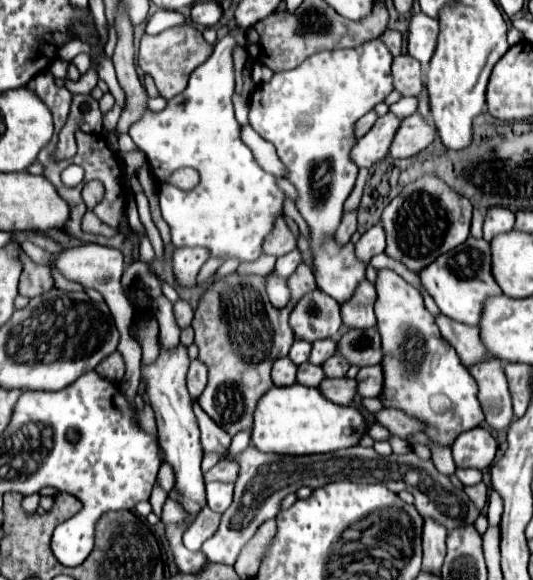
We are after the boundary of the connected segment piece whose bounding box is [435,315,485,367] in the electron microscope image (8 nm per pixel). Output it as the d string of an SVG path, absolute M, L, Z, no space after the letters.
M437 315L435 323L437 323L443 339L447 339L455 347L455 351L465 367L469 367L475 361L485 357L485 345L479 337L479 327L469 327L469 325L457 323L445 315Z

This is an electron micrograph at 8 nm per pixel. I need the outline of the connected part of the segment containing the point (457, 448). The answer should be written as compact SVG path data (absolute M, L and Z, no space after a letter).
M475 427L461 433L451 445L451 451L453 451L453 459L457 467L485 469L495 459L497 441L487 429Z

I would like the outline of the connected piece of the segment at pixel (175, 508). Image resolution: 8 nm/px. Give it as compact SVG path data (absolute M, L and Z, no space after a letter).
M167 499L163 503L163 523L181 523L185 519L185 513L183 509L177 505L177 501L173 499Z

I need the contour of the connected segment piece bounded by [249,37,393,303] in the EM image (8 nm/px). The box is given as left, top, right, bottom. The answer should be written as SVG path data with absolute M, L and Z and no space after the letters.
M375 37L371 41L365 41L359 47L353 49L339 49L339 51L321 51L313 57L309 57L303 65L281 71L271 77L271 81L261 83L251 99L249 99L249 125L269 143L275 145L277 155L283 159L283 163L289 169L287 179L297 187L299 201L297 209L303 215L303 219L311 227L311 251L315 255L315 279L317 287L337 299L339 303L347 301L351 293L359 287L359 281L365 279L367 265L361 263L355 257L355 245L347 243L339 247L335 239L327 239L327 225L339 225L343 215L343 203L353 191L355 179L357 179L357 167L349 159L349 151L355 145L353 127L357 119L361 119L365 113L369 113L377 103L381 103L391 91L391 53L381 37Z

